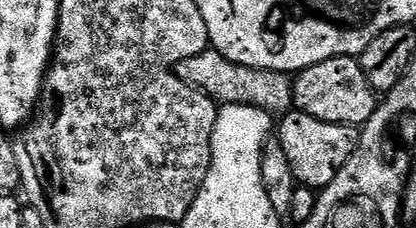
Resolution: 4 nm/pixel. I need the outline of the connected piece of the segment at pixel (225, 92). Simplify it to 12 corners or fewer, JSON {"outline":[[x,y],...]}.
{"outline":[[212,48],[175,73],[221,106],[294,109],[293,78]]}

